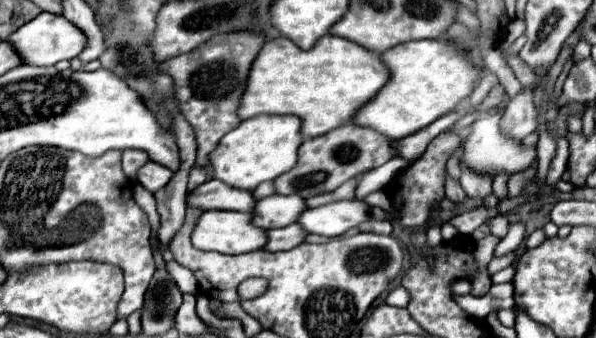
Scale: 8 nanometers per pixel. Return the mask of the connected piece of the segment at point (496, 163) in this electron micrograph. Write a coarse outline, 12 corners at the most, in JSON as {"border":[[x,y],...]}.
{"border":[[499,114],[475,120],[459,156],[477,172],[515,174],[537,152],[499,132]]}

